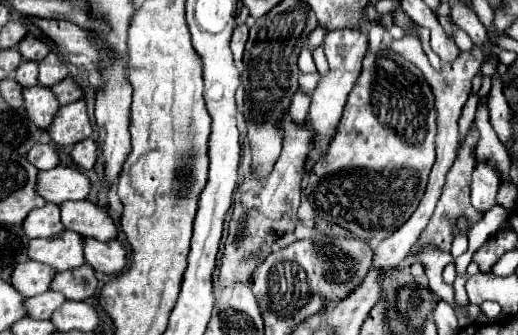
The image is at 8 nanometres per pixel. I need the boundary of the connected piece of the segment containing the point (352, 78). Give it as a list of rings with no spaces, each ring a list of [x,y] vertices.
[[[332,30],[326,34],[324,38],[324,54],[328,58],[328,66],[330,66],[330,72],[320,78],[316,90],[312,92],[312,104],[310,104],[310,112],[308,112],[308,118],[306,118],[306,124],[316,132],[314,134],[314,150],[312,154],[306,158],[306,164],[304,164],[304,170],[310,172],[312,168],[312,162],[314,158],[320,160],[324,156],[324,152],[328,150],[330,146],[330,140],[334,138],[336,130],[338,130],[338,124],[340,124],[340,118],[342,118],[342,110],[346,106],[346,98],[350,94],[350,90],[354,88],[356,84],[356,78],[360,74],[360,66],[362,66],[362,58],[366,54],[366,34],[362,34],[360,30]]]

